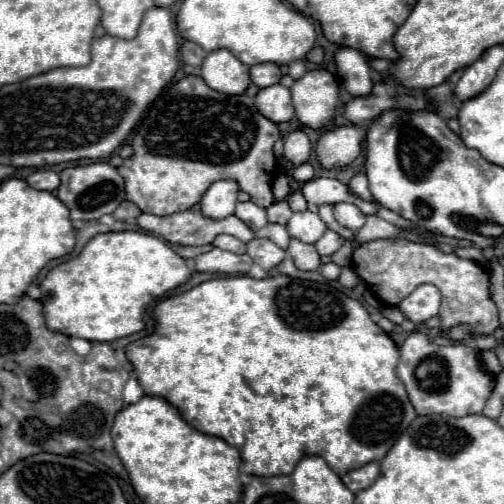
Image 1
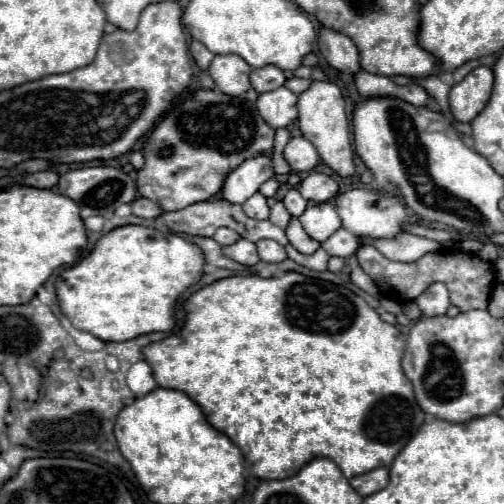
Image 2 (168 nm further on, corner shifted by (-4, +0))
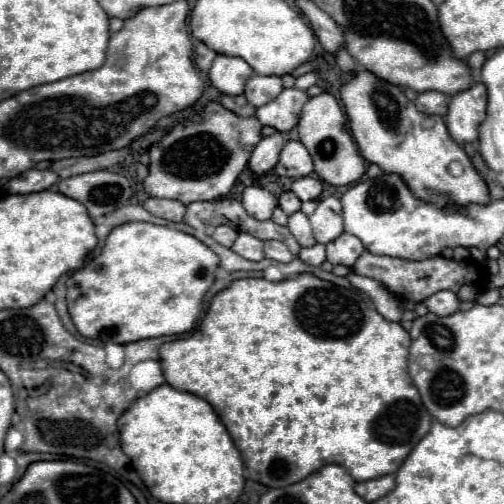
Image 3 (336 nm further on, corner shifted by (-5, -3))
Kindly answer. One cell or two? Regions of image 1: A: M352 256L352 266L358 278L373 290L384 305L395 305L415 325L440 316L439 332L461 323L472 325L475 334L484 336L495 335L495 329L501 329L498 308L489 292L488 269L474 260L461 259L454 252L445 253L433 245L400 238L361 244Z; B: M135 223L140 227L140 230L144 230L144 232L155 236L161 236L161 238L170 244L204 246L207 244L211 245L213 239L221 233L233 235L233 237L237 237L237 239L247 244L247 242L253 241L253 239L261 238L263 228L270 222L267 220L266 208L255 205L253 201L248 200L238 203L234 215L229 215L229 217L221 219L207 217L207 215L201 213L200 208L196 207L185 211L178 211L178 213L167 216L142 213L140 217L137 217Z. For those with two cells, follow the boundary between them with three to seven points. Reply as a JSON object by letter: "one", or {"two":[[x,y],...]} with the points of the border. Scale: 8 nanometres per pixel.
{"A":{"two":[[395,305],[419,284],[432,283],[438,289],[441,296],[438,315]]},"B":{"two":[[234,214],[252,228],[261,230]]}}

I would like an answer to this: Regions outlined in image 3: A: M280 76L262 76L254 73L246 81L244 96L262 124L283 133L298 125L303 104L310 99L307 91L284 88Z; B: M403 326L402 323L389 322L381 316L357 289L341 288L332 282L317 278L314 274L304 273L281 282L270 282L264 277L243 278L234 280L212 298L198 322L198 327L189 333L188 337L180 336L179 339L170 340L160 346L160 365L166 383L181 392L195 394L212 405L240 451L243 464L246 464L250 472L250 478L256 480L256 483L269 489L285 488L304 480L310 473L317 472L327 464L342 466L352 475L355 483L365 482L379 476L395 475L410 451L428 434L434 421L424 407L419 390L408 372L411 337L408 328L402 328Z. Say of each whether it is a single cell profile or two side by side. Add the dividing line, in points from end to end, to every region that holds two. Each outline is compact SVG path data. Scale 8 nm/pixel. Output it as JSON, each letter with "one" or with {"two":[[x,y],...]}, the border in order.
{"A":{"two":[[283,87],[272,99],[254,109]]},"B":"one"}

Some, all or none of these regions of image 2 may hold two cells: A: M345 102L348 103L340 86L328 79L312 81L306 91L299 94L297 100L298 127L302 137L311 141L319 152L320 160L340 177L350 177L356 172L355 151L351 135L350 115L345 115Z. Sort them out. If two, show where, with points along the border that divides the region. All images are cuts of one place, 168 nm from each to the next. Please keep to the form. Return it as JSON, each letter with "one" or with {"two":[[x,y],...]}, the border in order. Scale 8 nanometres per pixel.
{"A":"one"}

